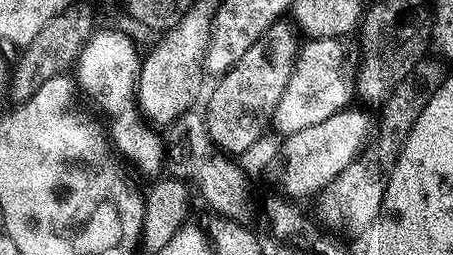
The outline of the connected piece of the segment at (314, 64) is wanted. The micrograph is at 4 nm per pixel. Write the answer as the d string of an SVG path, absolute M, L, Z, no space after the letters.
M314 38L303 45L288 86L273 118L273 129L290 136L299 128L315 126L328 116L347 109L350 102L350 74L346 71L346 50L342 38Z

